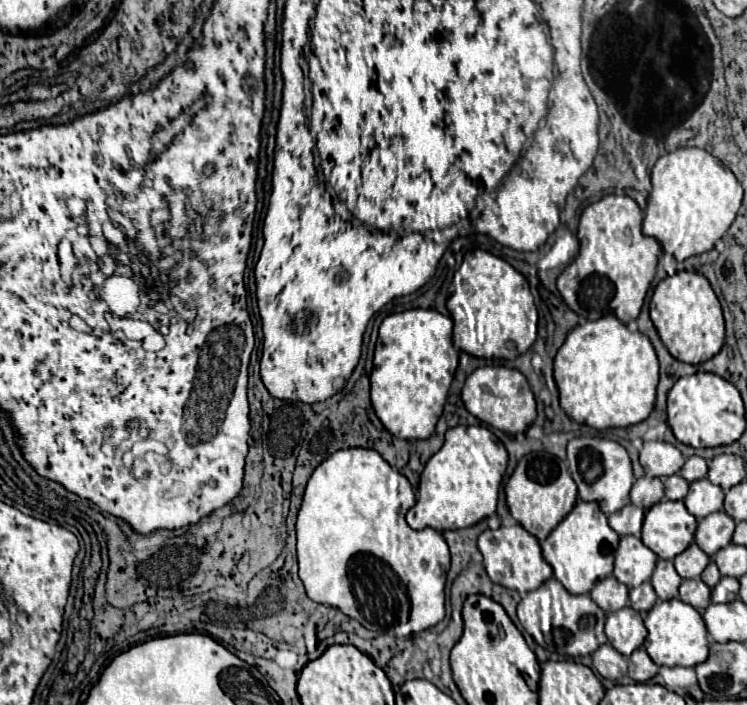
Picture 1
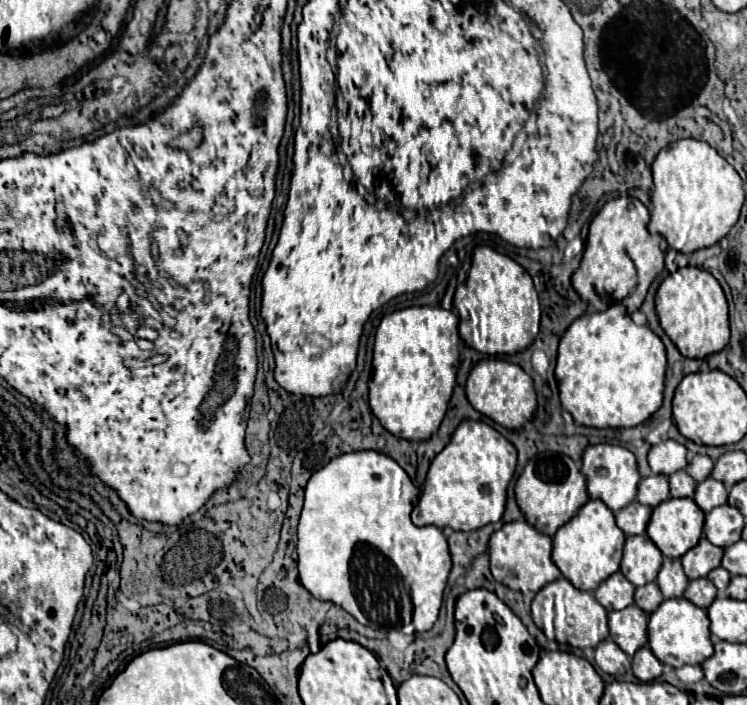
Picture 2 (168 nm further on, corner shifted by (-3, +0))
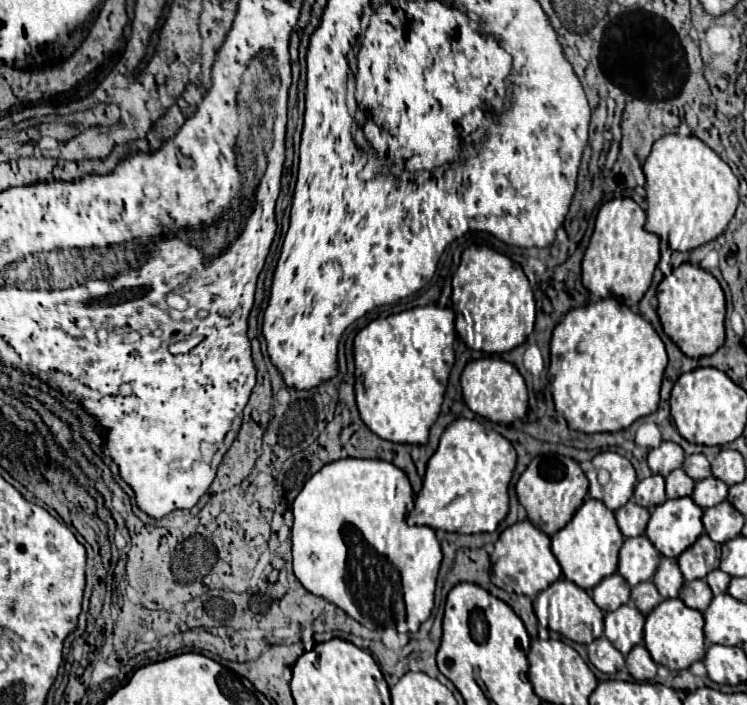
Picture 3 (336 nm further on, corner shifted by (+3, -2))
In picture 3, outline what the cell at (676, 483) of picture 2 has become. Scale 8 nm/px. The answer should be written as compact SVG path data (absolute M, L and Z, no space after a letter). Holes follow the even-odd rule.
M675 469L665 477L667 483L667 499L677 499L677 497L689 497L693 493L693 481L683 473L683 469Z

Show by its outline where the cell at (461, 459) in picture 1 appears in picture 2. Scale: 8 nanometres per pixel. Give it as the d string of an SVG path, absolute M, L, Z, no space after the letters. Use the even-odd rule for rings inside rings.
M461 421L445 449L433 459L423 493L411 519L417 527L435 525L455 531L473 531L503 517L507 503L507 485L515 473L517 449L499 431L483 421Z

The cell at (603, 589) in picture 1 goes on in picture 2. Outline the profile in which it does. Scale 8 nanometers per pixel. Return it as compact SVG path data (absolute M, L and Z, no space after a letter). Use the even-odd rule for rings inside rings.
M617 571L597 587L595 599L607 611L617 611L617 609L625 609L633 605L633 593L635 593L635 585L629 583L625 575Z

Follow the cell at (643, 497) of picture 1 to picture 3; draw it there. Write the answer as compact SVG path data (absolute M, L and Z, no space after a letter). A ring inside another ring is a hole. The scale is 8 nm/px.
M651 475L643 481L639 481L635 487L633 501L641 507L653 509L653 507L661 505L665 499L667 499L665 497L665 479L661 475Z

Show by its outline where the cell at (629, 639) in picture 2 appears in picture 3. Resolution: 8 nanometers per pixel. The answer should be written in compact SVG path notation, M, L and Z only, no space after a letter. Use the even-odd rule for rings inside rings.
M621 605L617 611L605 615L605 637L627 655L635 645L643 641L645 617L633 605Z

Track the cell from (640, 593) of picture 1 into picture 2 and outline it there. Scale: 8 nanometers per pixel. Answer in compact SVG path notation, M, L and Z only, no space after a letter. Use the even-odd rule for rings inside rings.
M647 583L643 587L637 587L635 591L635 605L641 607L645 613L653 613L663 601L663 595L657 587L657 583Z

